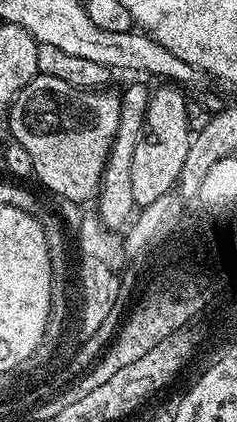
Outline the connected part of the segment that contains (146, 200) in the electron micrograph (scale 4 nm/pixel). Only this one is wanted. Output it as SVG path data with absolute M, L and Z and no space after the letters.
M174 84L159 86L162 86L159 90L151 89L148 112L144 116L144 130L140 132L132 159L132 200L138 208L151 204L160 196L169 195L179 185L192 137L186 111L187 95L182 95L185 93Z

